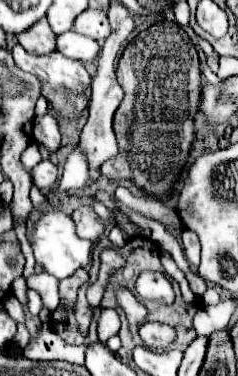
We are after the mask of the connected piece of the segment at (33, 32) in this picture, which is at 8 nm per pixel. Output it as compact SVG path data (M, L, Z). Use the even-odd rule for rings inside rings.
M45 17L41 21L37 21L37 25L33 25L33 29L27 29L25 33L17 35L17 41L31 55L49 55L57 47L57 35L51 31Z

